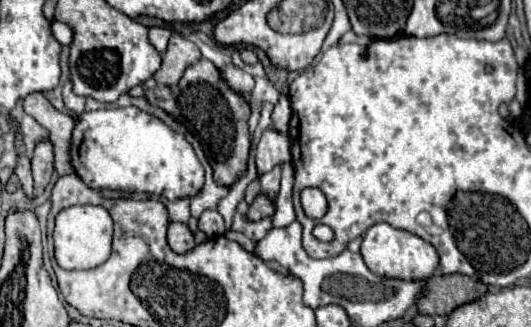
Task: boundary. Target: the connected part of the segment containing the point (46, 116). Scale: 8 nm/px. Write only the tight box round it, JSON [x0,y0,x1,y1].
[23,93,75,175]

